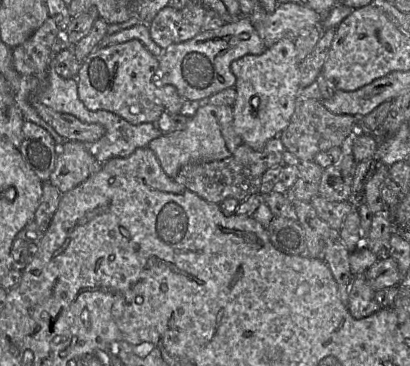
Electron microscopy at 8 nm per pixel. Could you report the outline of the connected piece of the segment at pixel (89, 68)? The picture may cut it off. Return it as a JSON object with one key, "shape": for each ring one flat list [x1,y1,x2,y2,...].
{"shape":[[139,40,97,48,85,58,77,74,79,99,90,111,110,111,133,125,154,123,164,112,180,114,180,110,187,100,179,95,174,86,159,85,156,82,158,68,159,58,153,56]]}

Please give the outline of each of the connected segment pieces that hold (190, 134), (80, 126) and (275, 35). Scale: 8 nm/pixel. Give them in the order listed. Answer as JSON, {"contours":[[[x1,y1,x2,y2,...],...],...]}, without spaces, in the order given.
{"contours":[[[204,102,181,130,155,138,148,148,155,153,164,172,174,179,183,166,193,162,226,159,242,143,241,137,234,130,233,107]],[[35,96,33,97,33,107,42,120,65,140,92,143,105,134,102,125,83,123,72,115,55,112,40,103]],[[292,2,280,4,273,13,267,13,261,6,260,12,254,12,248,19,267,48,283,38,296,39,304,28,322,24,322,17,315,10]]]}

